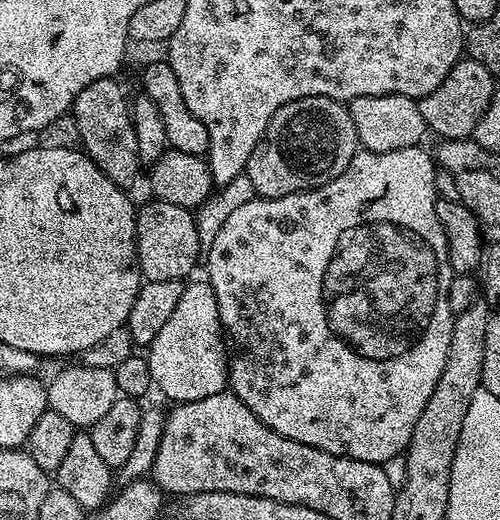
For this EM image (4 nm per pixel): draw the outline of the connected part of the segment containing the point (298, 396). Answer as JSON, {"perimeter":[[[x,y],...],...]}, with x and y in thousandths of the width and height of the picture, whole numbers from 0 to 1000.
{"perimeter":[[[834,279],[780,294],[720,287],[694,325],[652,356],[554,383],[514,379],[492,387],[492,394],[468,402],[468,410],[452,417],[444,440],[436,440],[436,456],[428,456],[412,479],[412,542],[428,556],[440,625],[468,677],[456,694],[454,742],[476,763],[476,771],[484,771],[484,779],[492,779],[492,787],[516,802],[516,810],[580,848],[734,890],[766,894],[784,883],[802,881],[816,865],[820,833],[828,833],[828,817],[836,802],[844,802],[852,771],[860,771],[860,756],[868,756],[868,740],[876,740],[876,725],[884,725],[884,710],[892,702],[892,671],[900,671],[908,612],[896,577],[908,523],[896,500],[892,448],[872,408],[876,321],[866,300],[858,292],[854,298],[844,285]]]}

